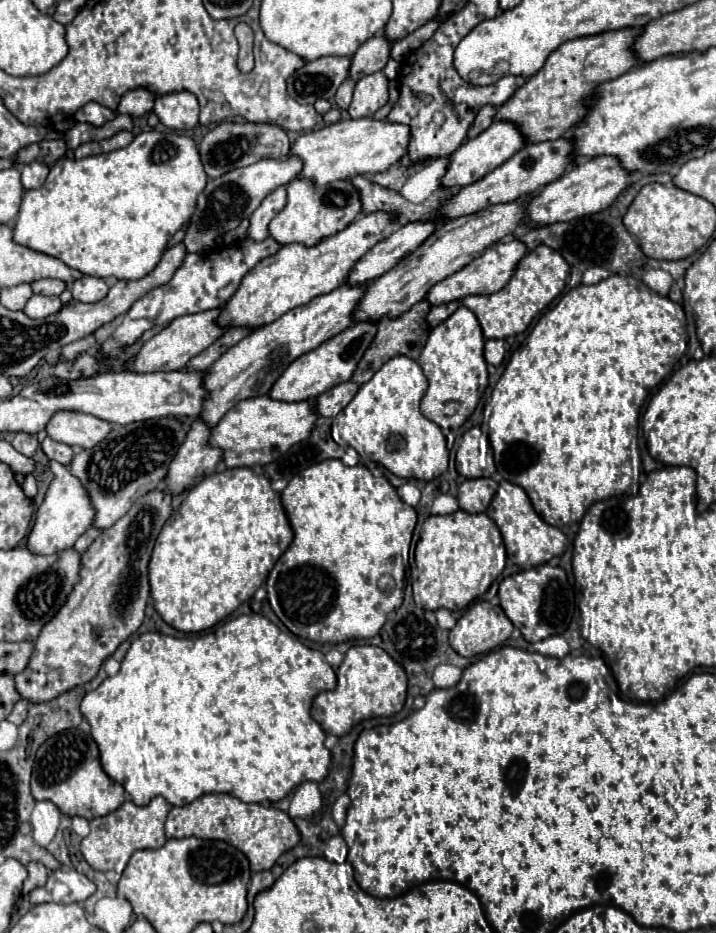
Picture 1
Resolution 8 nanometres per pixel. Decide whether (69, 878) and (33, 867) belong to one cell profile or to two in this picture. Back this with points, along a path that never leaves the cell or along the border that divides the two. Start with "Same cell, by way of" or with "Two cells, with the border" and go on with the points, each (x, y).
Two cells, with the border (23, 893), (26, 894), (29, 891), (32, 891), (34, 888), (44, 885), (45, 881), (47, 881), (48, 879), (49, 871)

